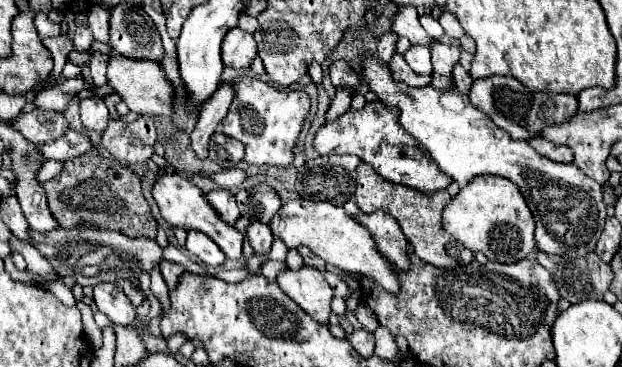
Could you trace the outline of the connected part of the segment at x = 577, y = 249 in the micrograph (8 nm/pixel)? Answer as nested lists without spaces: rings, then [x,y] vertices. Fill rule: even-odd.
[[[370,51],[360,53],[362,61],[362,83],[370,87],[370,91],[376,93],[380,103],[384,107],[396,107],[398,109],[398,123],[406,129],[408,135],[416,139],[420,147],[424,147],[430,157],[436,161],[442,173],[446,173],[450,179],[458,181],[460,187],[464,187],[472,177],[476,175],[500,175],[510,179],[518,185],[520,193],[524,195],[532,217],[536,221],[536,245],[540,251],[554,253],[554,255],[568,255],[568,257],[584,257],[592,251],[592,245],[598,241],[602,229],[604,229],[604,217],[606,217],[606,205],[604,205],[604,191],[602,185],[588,179],[574,163],[554,163],[542,155],[538,155],[526,141],[514,141],[510,135],[502,129],[498,129],[488,115],[478,111],[464,93],[458,89],[442,91],[436,87],[410,87],[402,81],[396,81],[390,73],[390,67],[376,59]]]

